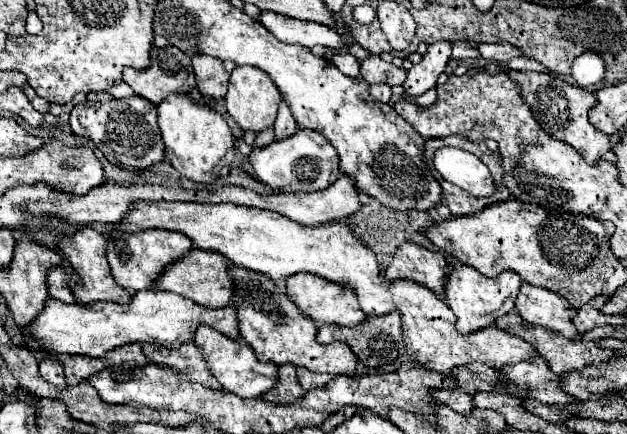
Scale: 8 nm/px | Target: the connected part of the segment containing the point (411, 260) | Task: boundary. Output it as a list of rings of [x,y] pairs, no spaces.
[[[404,243],[396,249],[392,265],[386,269],[386,279],[408,279],[442,295],[446,283],[446,259],[438,251],[428,251],[416,243]]]

